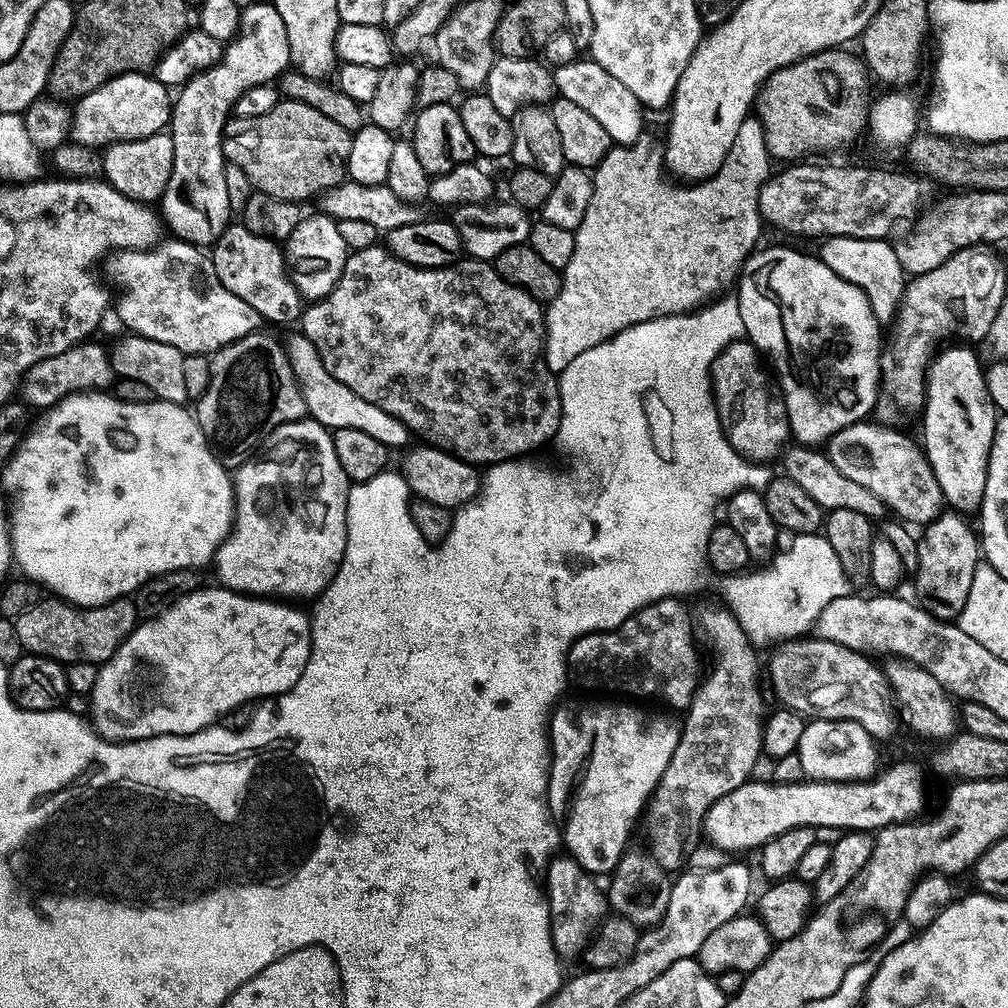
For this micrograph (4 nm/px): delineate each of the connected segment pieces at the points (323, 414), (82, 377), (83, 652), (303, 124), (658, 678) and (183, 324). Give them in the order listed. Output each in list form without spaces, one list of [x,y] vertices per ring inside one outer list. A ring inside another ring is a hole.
[[[299,330],[293,332],[293,336],[286,340],[286,351],[294,378],[308,407],[307,415],[329,430],[363,430],[365,434],[370,434],[370,438],[378,438],[378,442],[382,442],[389,450],[403,449],[409,443],[407,440],[410,440],[408,427],[398,422],[394,414],[386,414],[386,410],[374,406],[374,402],[366,402],[366,398],[358,398],[350,386],[338,382],[338,378],[334,378],[334,374],[322,366],[322,358],[318,350],[314,350],[314,342],[310,342],[310,338],[306,338]]]
[[[92,343],[73,344],[70,350],[62,350],[62,354],[54,354],[54,358],[46,358],[30,366],[30,370],[18,387],[19,399],[29,409],[47,410],[64,396],[72,395],[73,392],[111,389],[114,384],[114,373],[109,349]]]
[[[42,598],[17,617],[14,623],[18,630],[18,642],[22,642],[25,653],[45,656],[65,666],[72,663],[92,663],[99,666],[110,659],[114,650],[118,650],[118,646],[122,646],[124,639],[136,629],[138,613],[135,603],[128,598],[112,600],[109,604],[99,604],[93,608],[77,608],[75,604],[59,598]]]
[[[281,99],[270,114],[261,114],[258,118],[233,115],[229,119],[224,127],[224,159],[244,171],[255,191],[270,194],[270,198],[279,200],[305,202],[311,196],[319,197],[329,188],[334,188],[334,182],[345,183],[346,173],[340,169],[340,152],[349,155],[351,141],[351,132],[338,126],[338,122],[333,122],[331,118],[326,118],[326,114],[314,110],[314,106]],[[310,162],[316,162],[316,168]],[[310,170],[322,170],[320,178],[324,180],[314,180],[316,184],[310,184],[310,180],[288,180],[300,178],[300,174],[302,178],[312,178],[310,174],[314,172]]]
[[[669,598],[667,600],[659,600],[656,604],[646,606],[642,610],[638,610],[626,622],[622,622],[622,626],[612,629],[610,632],[592,632],[589,636],[578,638],[574,642],[574,646],[568,652],[568,666],[571,675],[577,676],[586,687],[601,688],[604,692],[625,692],[625,697],[636,698],[632,696],[657,696],[660,700],[665,700],[672,708],[680,708],[686,710],[692,704],[692,697],[695,696],[698,689],[698,679],[696,675],[700,672],[700,656],[696,653],[696,644],[692,641],[692,616],[688,613],[688,608],[683,599]]]
[[[172,238],[169,241],[169,244],[160,242],[150,248],[116,250],[103,261],[109,282],[120,291],[120,297],[114,300],[114,312],[116,308],[129,333],[145,336],[154,342],[166,342],[166,346],[174,346],[190,356],[202,356],[246,338],[251,332],[261,331],[258,310],[242,302],[238,294],[230,294],[230,290],[218,282],[211,255],[205,254],[194,244],[185,244],[183,240]]]

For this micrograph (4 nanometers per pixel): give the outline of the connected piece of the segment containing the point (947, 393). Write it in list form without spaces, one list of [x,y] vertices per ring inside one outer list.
[[[945,347],[928,365],[922,409],[922,447],[930,470],[934,470],[934,478],[938,478],[945,505],[954,512],[976,514],[986,494],[986,474],[996,433],[998,409],[988,393],[981,357],[968,348],[971,347]]]

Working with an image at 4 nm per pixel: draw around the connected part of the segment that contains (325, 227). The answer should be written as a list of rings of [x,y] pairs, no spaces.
[[[305,215],[300,225],[288,235],[282,248],[288,277],[300,292],[301,297],[308,302],[321,300],[323,296],[329,296],[332,293],[346,266],[350,251],[346,242],[342,242],[342,234],[338,234],[336,221],[330,216],[315,215]]]

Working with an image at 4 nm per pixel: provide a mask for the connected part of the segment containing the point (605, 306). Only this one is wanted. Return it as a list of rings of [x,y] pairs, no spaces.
[[[749,118],[742,122],[742,126],[738,130],[738,138],[734,142],[734,146],[730,146],[720,169],[709,180],[701,180],[691,186],[676,186],[680,188],[674,188],[664,181],[666,165],[664,163],[664,149],[659,139],[656,141],[641,138],[630,147],[613,146],[606,154],[606,158],[602,158],[602,162],[591,173],[593,198],[590,199],[590,204],[586,207],[585,217],[582,218],[581,224],[575,230],[574,254],[570,254],[570,262],[562,269],[558,294],[552,300],[547,301],[546,304],[544,314],[544,357],[550,366],[550,370],[557,374],[564,372],[566,366],[570,366],[570,362],[574,362],[574,358],[578,358],[578,354],[586,354],[586,350],[590,350],[590,346],[598,346],[614,334],[618,334],[638,322],[650,322],[654,318],[676,316],[680,312],[691,312],[707,305],[709,301],[719,297],[725,290],[731,289],[728,287],[731,284],[733,287],[745,260],[757,251],[758,245],[761,243],[761,241],[759,242],[760,228],[762,229],[760,191],[770,175],[768,164],[770,165],[770,157],[768,147],[764,141],[764,131],[760,121],[755,118]]]

